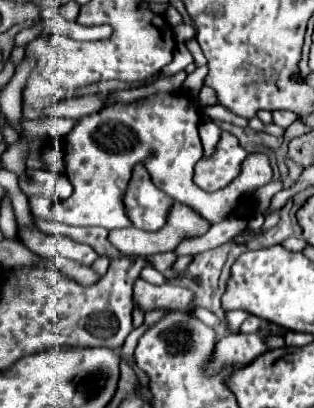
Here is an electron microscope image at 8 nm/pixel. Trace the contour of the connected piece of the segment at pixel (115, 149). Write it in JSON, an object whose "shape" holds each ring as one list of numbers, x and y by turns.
{"shape":[[158,92,140,102,108,104,102,110,76,120,74,128,64,136,66,176,74,186,74,192,60,203,63,215,56,220,70,226,98,226,106,230,130,226,130,220,124,214,122,194,132,168,138,162,144,162,152,182,162,192,186,204,211,224,221,222,234,210,240,196,254,194,272,180,272,166,268,154,254,152,244,158,240,176,226,188,216,192,198,188,192,176,194,164,202,158,202,140,198,136,200,118,200,108,190,96]]}

